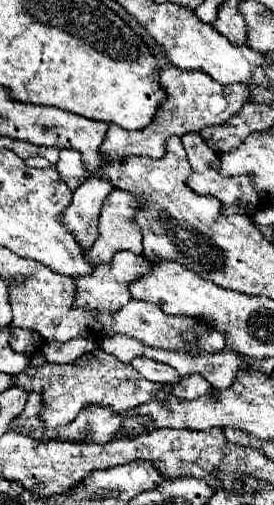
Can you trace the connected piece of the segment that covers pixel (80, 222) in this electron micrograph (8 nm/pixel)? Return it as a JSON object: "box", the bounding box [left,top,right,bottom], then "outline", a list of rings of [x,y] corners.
{"box":[59,174,115,252],"outline":[[[89,174],[87,180],[73,192],[73,200],[67,210],[59,214],[59,222],[67,226],[83,252],[87,252],[99,236],[99,212],[113,190],[115,186],[101,174]]]}

